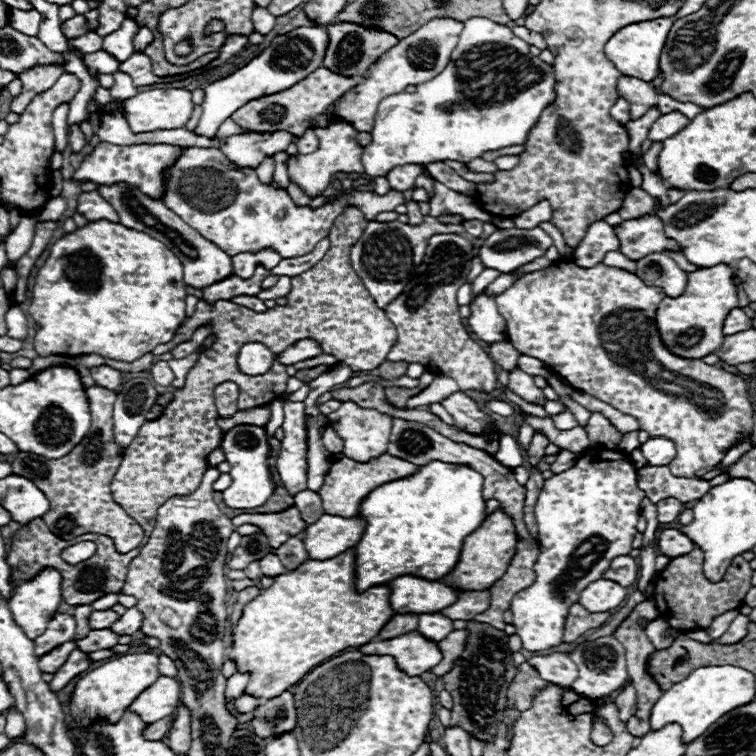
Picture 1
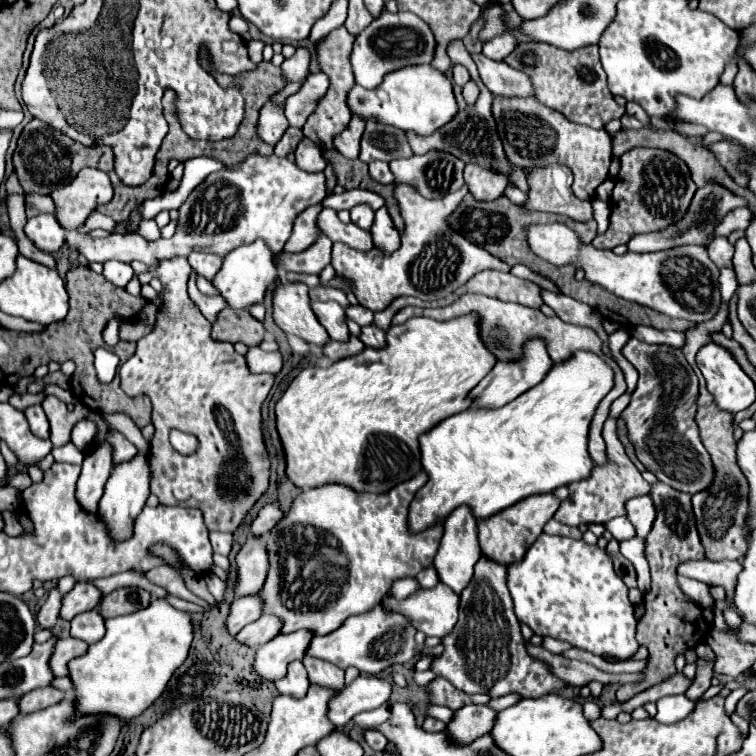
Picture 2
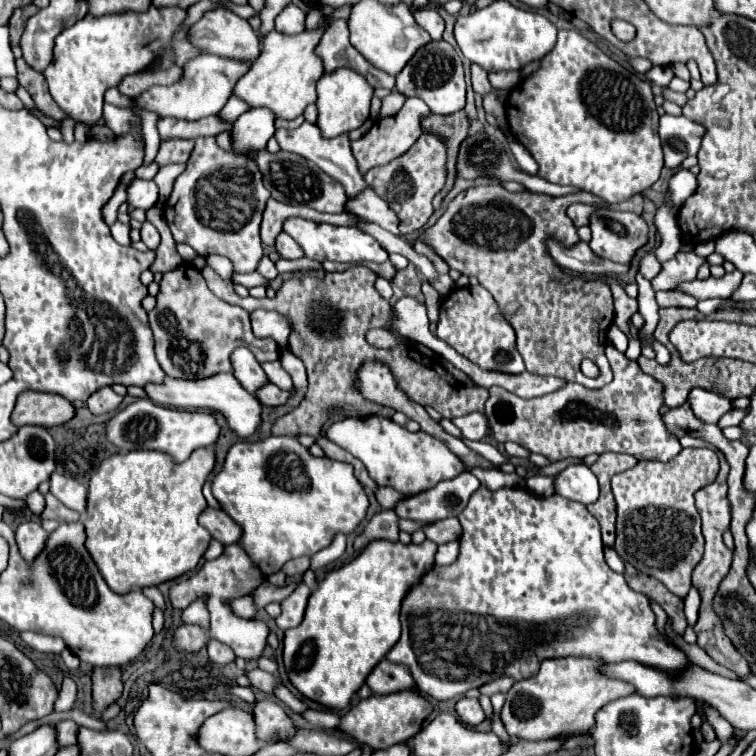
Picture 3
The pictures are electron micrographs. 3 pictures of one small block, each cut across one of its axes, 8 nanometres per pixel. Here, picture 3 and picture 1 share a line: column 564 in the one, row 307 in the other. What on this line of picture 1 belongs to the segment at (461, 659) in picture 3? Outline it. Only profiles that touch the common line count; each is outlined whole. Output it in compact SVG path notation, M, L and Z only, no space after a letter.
M556 262L540 272L526 274L512 288L502 292L496 304L500 316L506 320L508 338L512 338L518 352L542 360L576 390L634 416L640 422L640 430L652 436L668 436L676 444L676 458L668 466L676 476L694 478L700 476L702 470L710 472L724 458L726 450L736 444L738 434L752 434L754 410L746 394L746 382L740 376L728 374L718 366L708 366L702 360L672 356L664 348L654 322L656 308L664 296L662 288L646 286L636 274L622 268L606 264L578 268L572 262Z

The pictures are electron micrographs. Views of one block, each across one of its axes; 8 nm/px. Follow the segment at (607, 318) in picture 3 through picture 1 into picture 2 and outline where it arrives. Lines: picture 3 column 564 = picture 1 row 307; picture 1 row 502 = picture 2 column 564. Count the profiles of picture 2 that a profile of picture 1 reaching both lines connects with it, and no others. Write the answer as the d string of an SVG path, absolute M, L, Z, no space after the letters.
M496 96L492 116L496 120L506 156L520 168L546 166L550 162L566 164L574 172L572 190L582 200L592 200L596 196L596 188L608 178L608 166L612 162L612 138L606 134L606 130L592 130L588 126L574 124L560 112L542 106L534 98L508 100Z

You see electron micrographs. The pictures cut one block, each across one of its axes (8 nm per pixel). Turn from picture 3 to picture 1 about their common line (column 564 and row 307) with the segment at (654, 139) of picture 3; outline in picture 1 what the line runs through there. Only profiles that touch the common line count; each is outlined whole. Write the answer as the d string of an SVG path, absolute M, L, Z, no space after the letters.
M108 220L88 222L76 232L56 240L46 264L36 274L28 312L40 326L34 336L34 348L40 356L98 354L102 358L134 362L152 352L158 344L166 344L174 338L186 318L186 296L182 262L164 244L122 224Z

